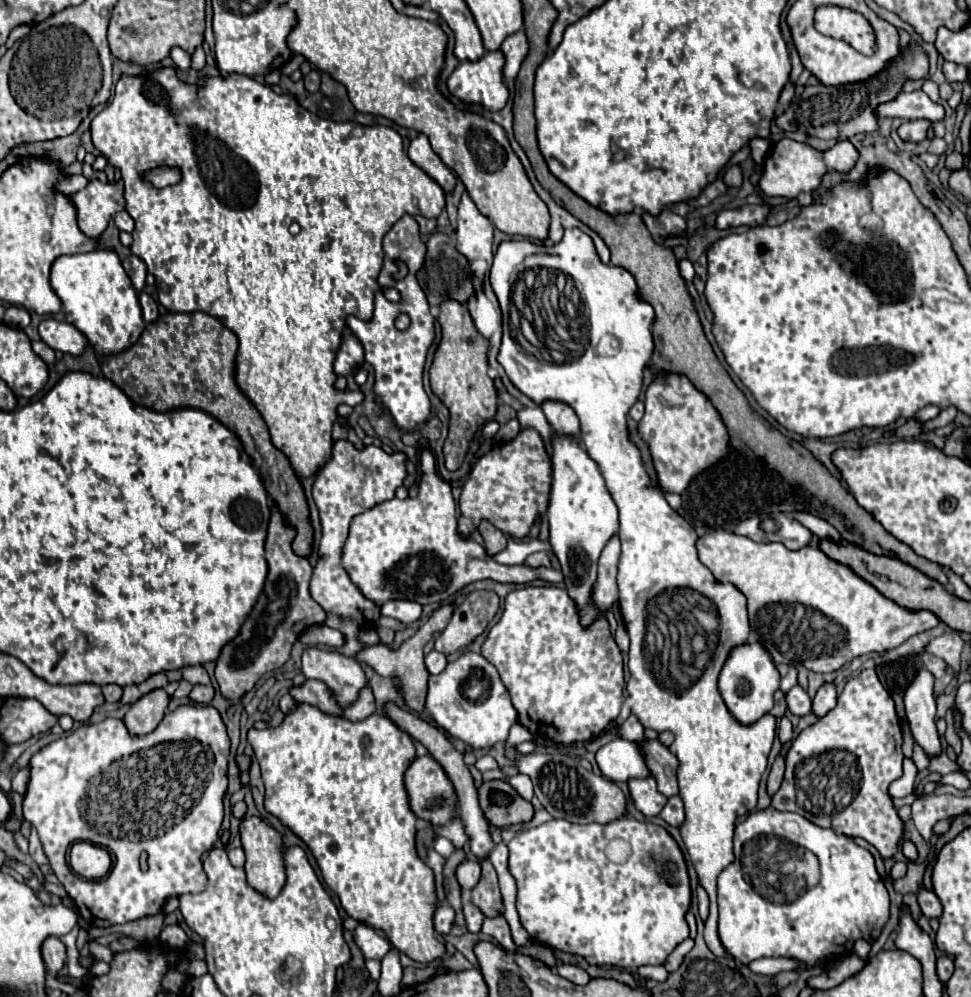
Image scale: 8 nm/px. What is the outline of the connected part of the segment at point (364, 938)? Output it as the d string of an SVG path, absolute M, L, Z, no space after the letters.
M359 924L353 934L355 934L355 942L361 948L361 952L363 952L365 958L383 960L383 956L391 950L389 940L383 934L375 932L373 928L365 926L365 924Z

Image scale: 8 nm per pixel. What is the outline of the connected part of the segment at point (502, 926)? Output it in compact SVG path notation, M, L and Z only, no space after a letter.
M495 916L495 918L485 918L481 932L493 940L497 940L497 944L501 944L505 950L515 952L517 944L511 938L511 930L509 924L505 920L505 916Z

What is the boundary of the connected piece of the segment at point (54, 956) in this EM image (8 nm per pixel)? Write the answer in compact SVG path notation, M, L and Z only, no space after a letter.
M49 936L45 942L43 942L43 948L41 948L41 954L43 954L43 962L47 966L49 972L59 972L65 964L65 946L59 938L55 936Z

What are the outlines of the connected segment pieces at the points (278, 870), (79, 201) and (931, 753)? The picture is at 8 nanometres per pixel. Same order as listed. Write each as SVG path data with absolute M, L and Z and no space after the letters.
M247 816L241 820L239 826L241 834L241 844L247 856L245 862L245 872L247 872L247 882L253 890L263 894L267 900L273 900L279 896L283 890L283 884L287 880L285 876L285 862L283 862L283 852L285 852L285 838L281 832L277 832L273 826L269 826L265 820L259 816Z
M91 180L87 188L75 192L73 204L77 206L77 222L87 236L99 236L107 222L123 208L123 180L101 182Z
M921 670L907 688L905 708L915 742L923 748L927 758L937 758L941 754L941 736L935 728L933 676L927 670Z

